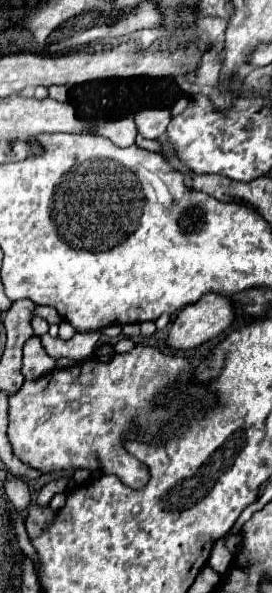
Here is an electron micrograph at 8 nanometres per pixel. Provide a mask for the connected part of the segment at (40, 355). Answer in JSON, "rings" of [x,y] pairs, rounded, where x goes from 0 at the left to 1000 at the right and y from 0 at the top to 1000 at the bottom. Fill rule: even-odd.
{"rings":[[[118,568],[88,582],[88,609],[81,609],[81,632],[88,639],[140,639],[199,622],[199,605],[162,592],[140,568]]]}

